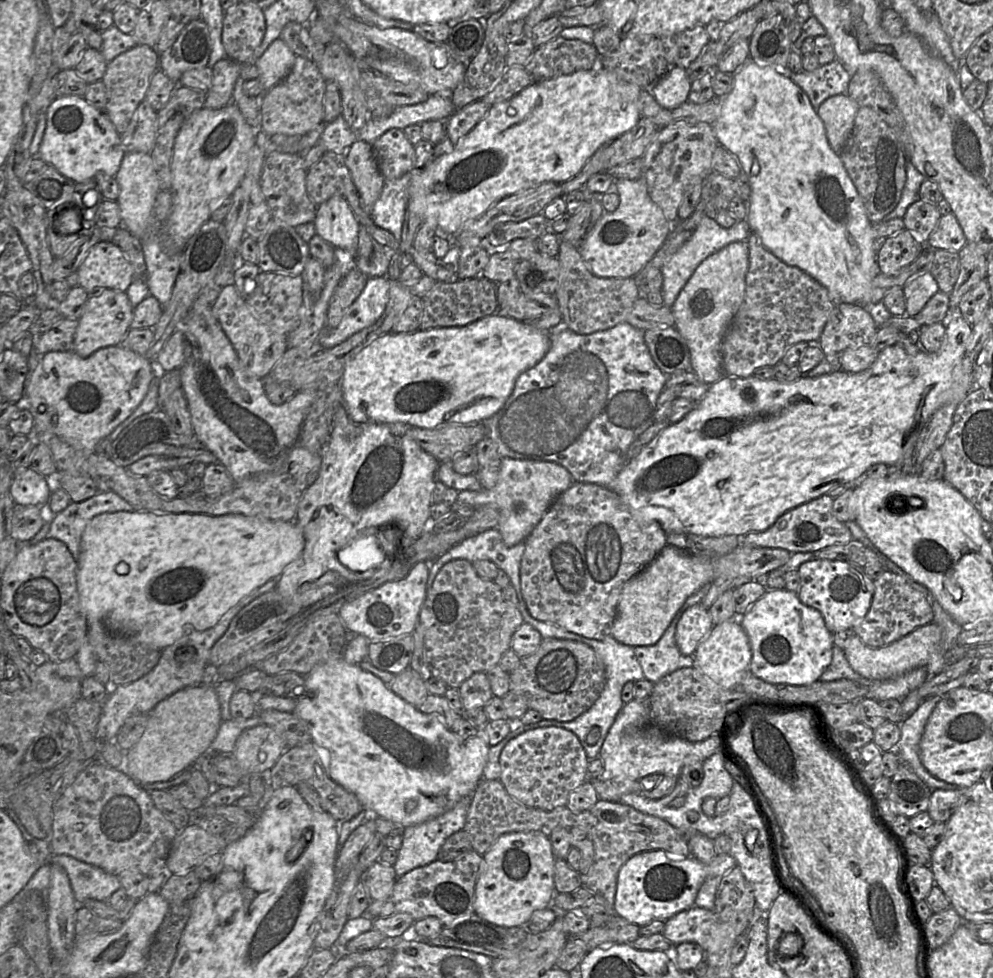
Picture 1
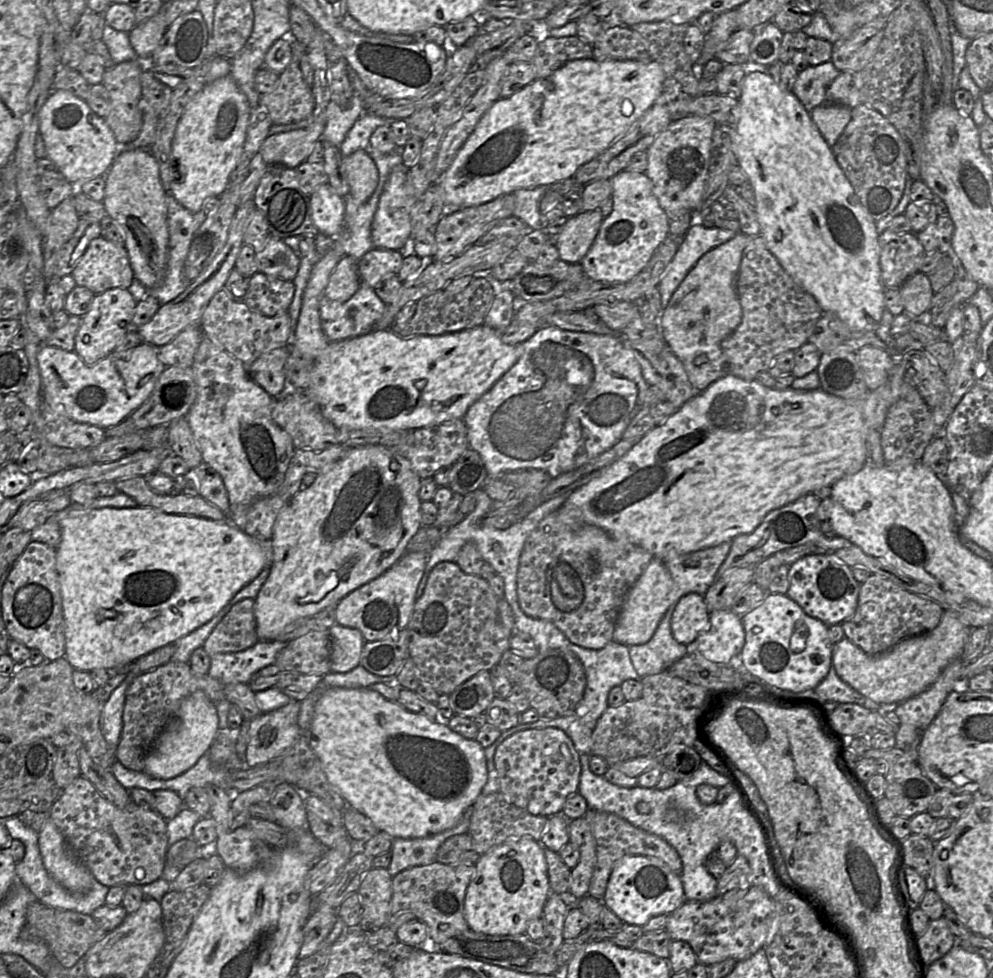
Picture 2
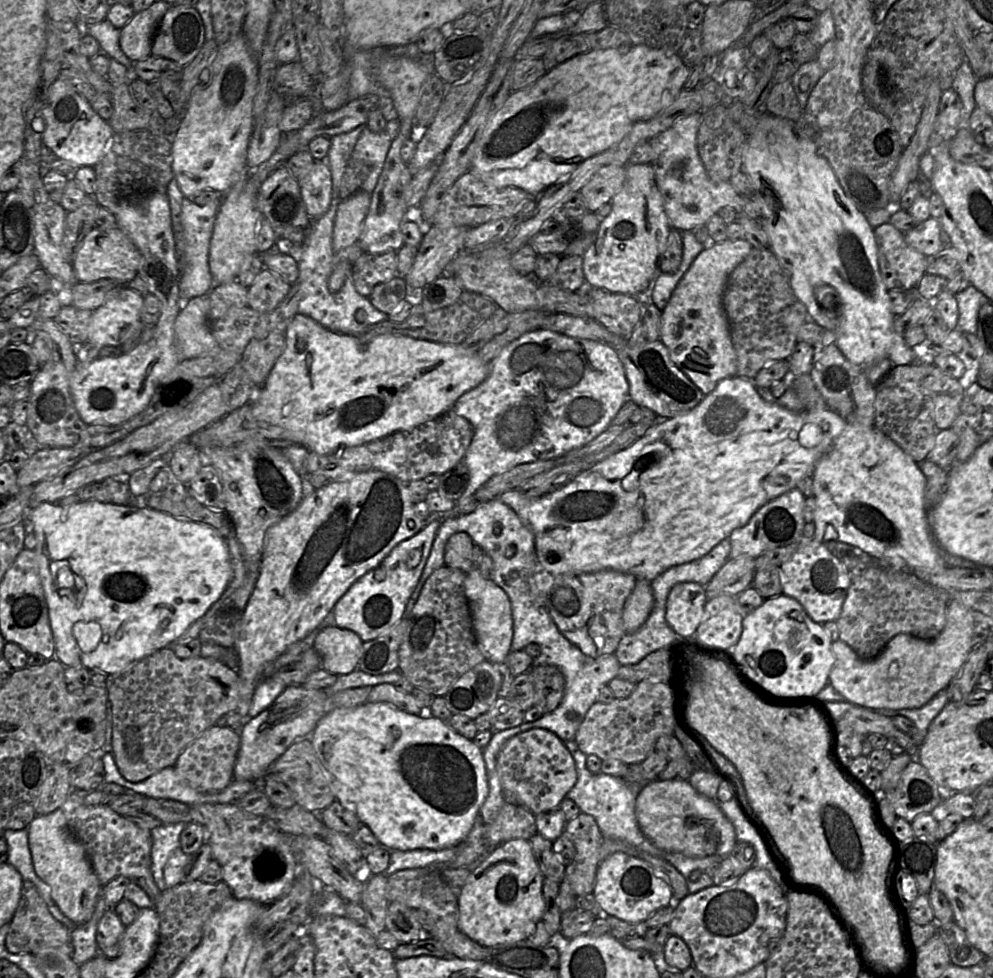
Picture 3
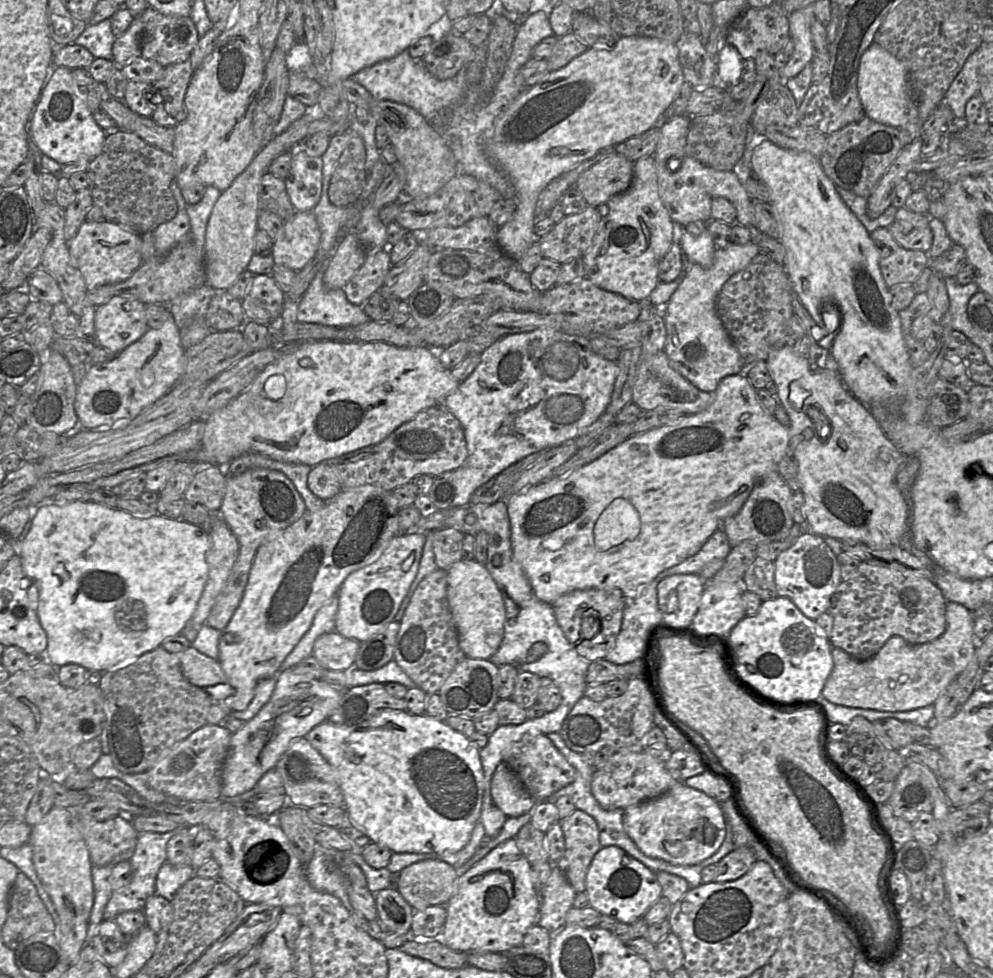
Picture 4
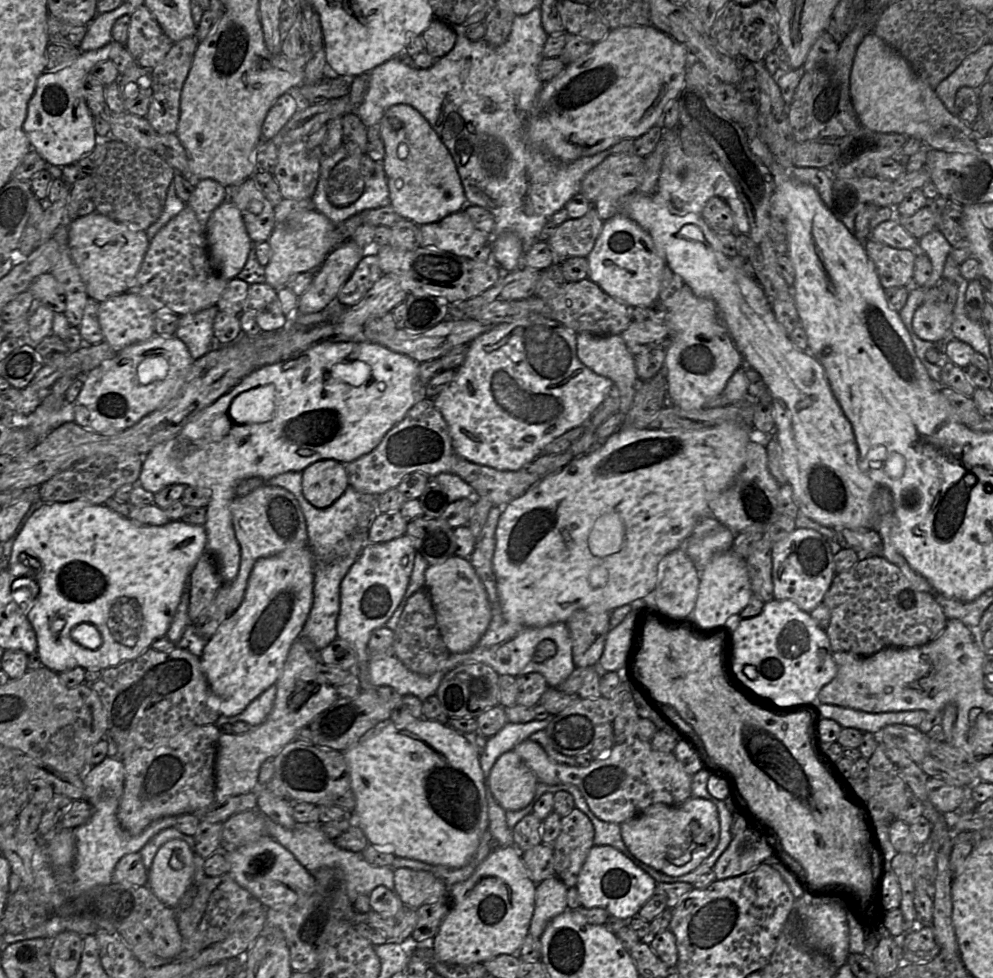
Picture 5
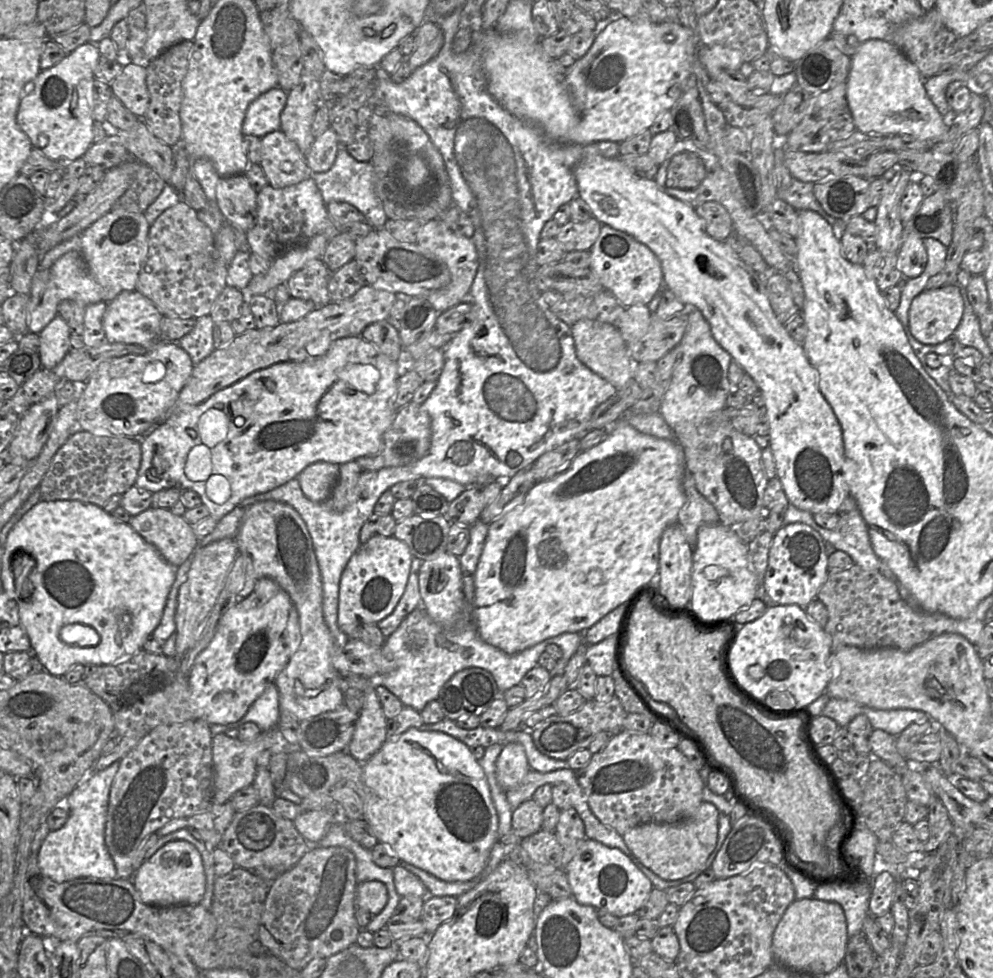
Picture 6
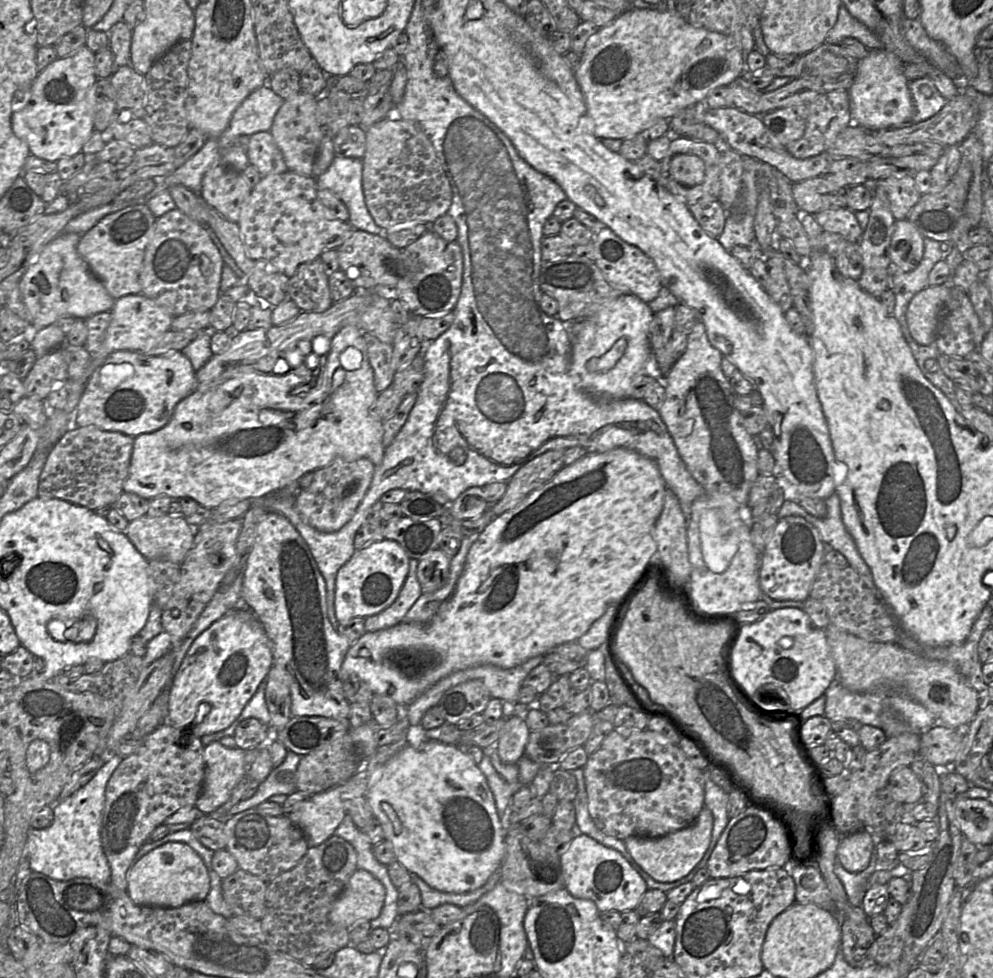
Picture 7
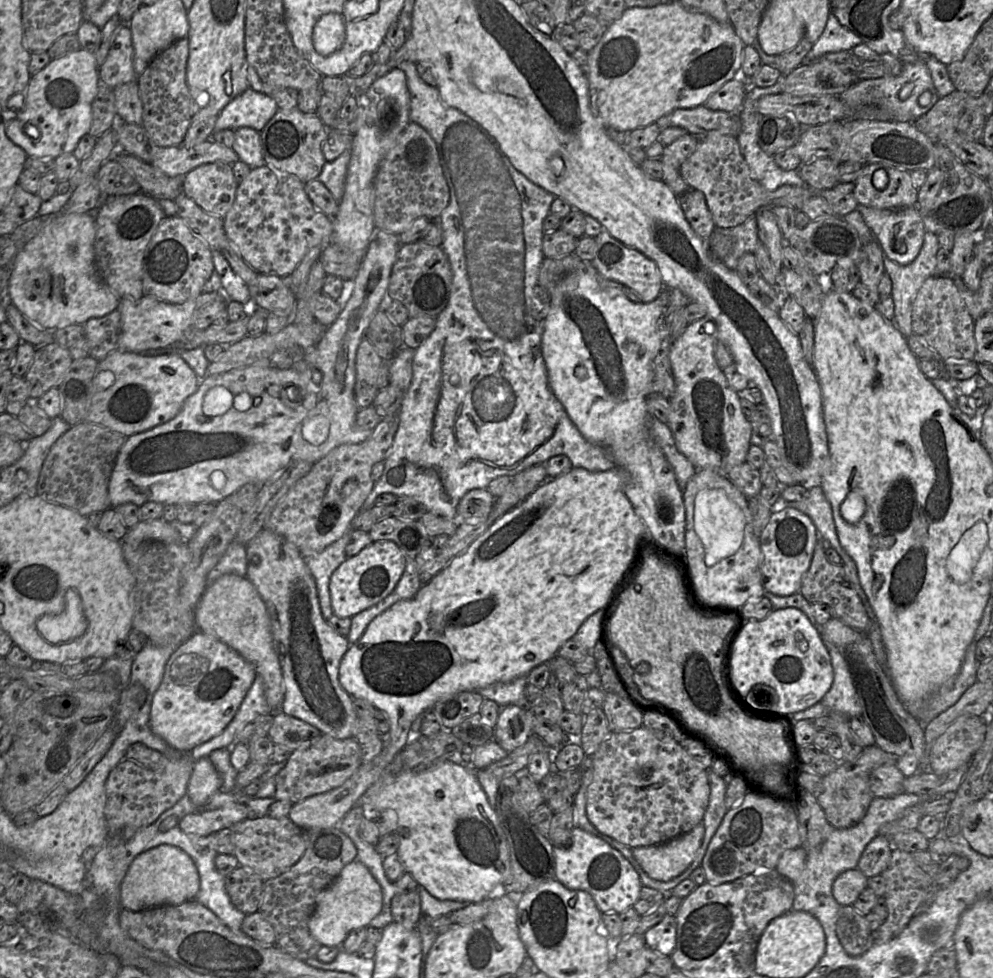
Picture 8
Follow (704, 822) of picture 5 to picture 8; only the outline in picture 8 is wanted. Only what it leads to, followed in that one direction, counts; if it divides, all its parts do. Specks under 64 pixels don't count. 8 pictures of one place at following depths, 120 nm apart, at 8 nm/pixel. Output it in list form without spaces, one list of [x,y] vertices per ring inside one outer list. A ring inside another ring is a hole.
[[[701,822],[691,831],[684,833],[667,842],[631,848],[634,858],[645,873],[652,879],[668,882],[683,873],[695,858],[696,852],[702,844],[705,834],[704,824]]]

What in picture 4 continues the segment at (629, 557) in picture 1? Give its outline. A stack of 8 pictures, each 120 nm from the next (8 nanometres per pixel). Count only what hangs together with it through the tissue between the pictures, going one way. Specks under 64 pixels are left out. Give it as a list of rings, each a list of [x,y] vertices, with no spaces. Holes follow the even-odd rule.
[[[619,589],[575,590],[552,603],[556,620],[577,653],[587,661],[605,659],[614,647],[621,630],[627,599]]]

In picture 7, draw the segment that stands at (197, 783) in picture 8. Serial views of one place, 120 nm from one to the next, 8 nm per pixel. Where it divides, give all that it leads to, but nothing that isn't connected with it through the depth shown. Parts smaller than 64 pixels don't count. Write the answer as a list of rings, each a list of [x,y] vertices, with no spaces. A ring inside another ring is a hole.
[[[220,741],[204,747],[205,777],[195,807],[210,814],[222,806],[237,783],[247,775],[245,750],[226,748]]]

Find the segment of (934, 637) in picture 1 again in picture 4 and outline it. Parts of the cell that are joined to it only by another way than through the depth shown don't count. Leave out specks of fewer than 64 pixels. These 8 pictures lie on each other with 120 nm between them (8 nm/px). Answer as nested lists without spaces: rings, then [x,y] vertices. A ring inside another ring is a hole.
[[[947,601],[946,629],[937,639],[925,644],[910,644],[900,636],[893,636],[869,660],[858,660],[844,650],[832,647],[834,667],[824,684],[822,697],[845,707],[873,709],[886,712],[910,711],[933,705],[945,688],[967,667],[975,647],[974,616],[963,605]]]

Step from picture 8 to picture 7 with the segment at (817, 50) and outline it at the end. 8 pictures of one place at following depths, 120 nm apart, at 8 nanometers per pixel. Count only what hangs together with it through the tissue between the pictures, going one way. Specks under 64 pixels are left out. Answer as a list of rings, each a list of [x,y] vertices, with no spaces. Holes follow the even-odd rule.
[[[841,4],[835,25],[828,32],[825,42],[839,44],[844,38],[854,38],[869,50],[883,49],[880,40]]]

